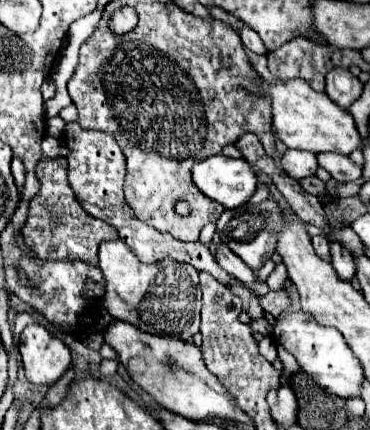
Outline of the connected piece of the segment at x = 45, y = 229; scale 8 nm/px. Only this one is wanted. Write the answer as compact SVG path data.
M65 157L41 159L35 173L41 181L41 191L29 203L29 217L21 231L25 245L35 255L39 255L39 259L59 259L59 261L81 259L85 263L97 265L99 245L103 241L119 239L115 227L109 227L105 221L95 219L87 211L83 211L75 193L71 191Z

